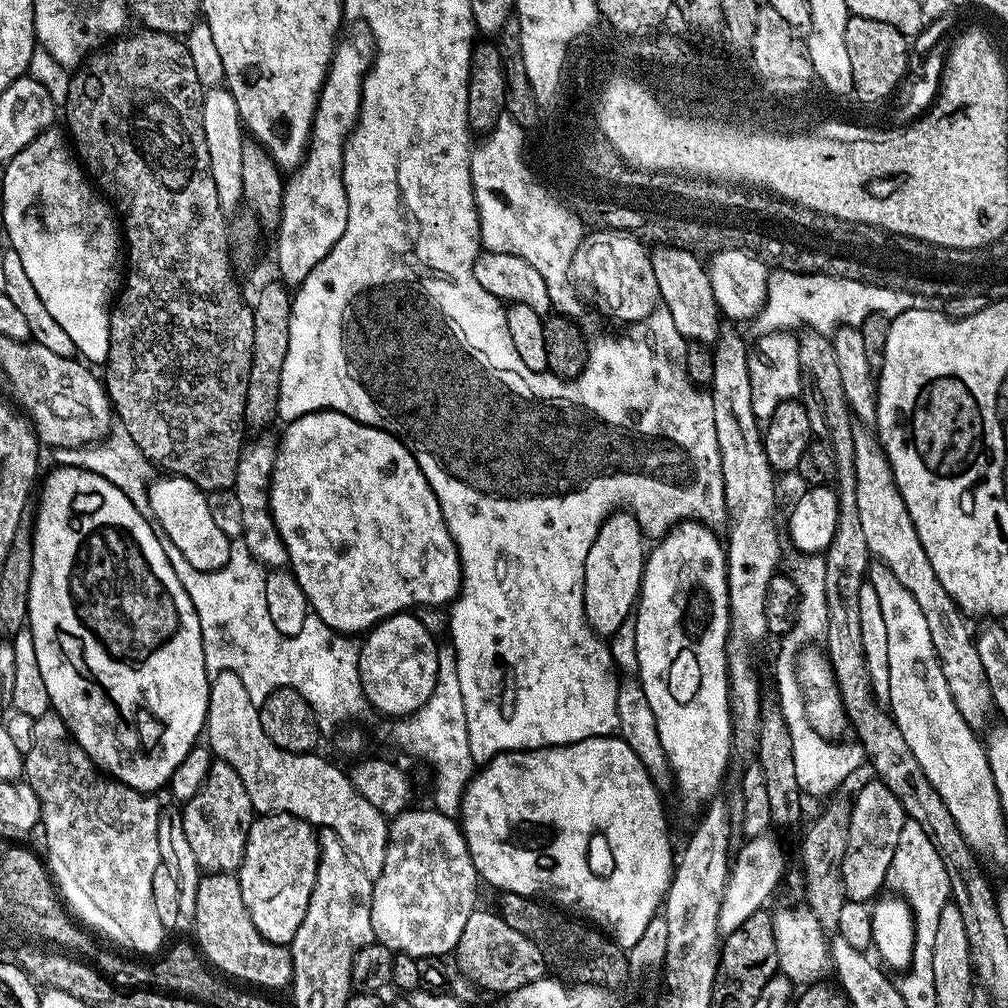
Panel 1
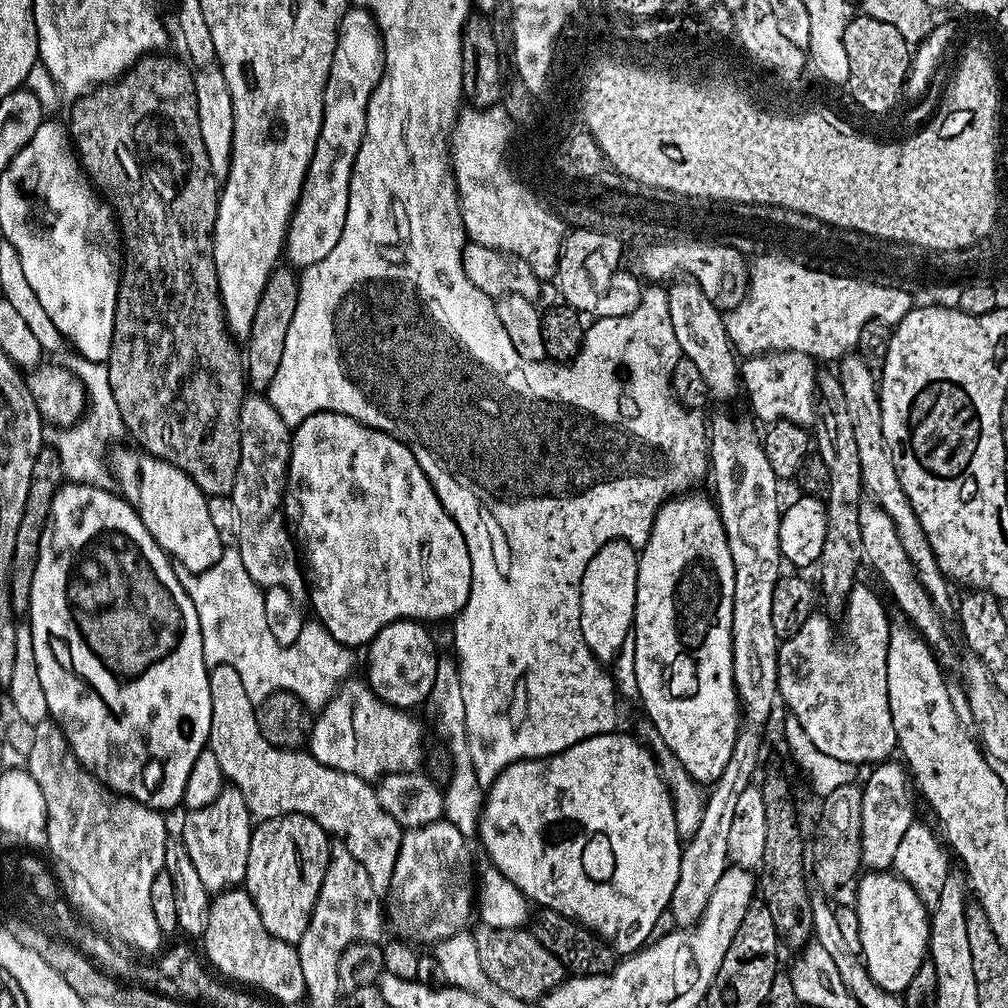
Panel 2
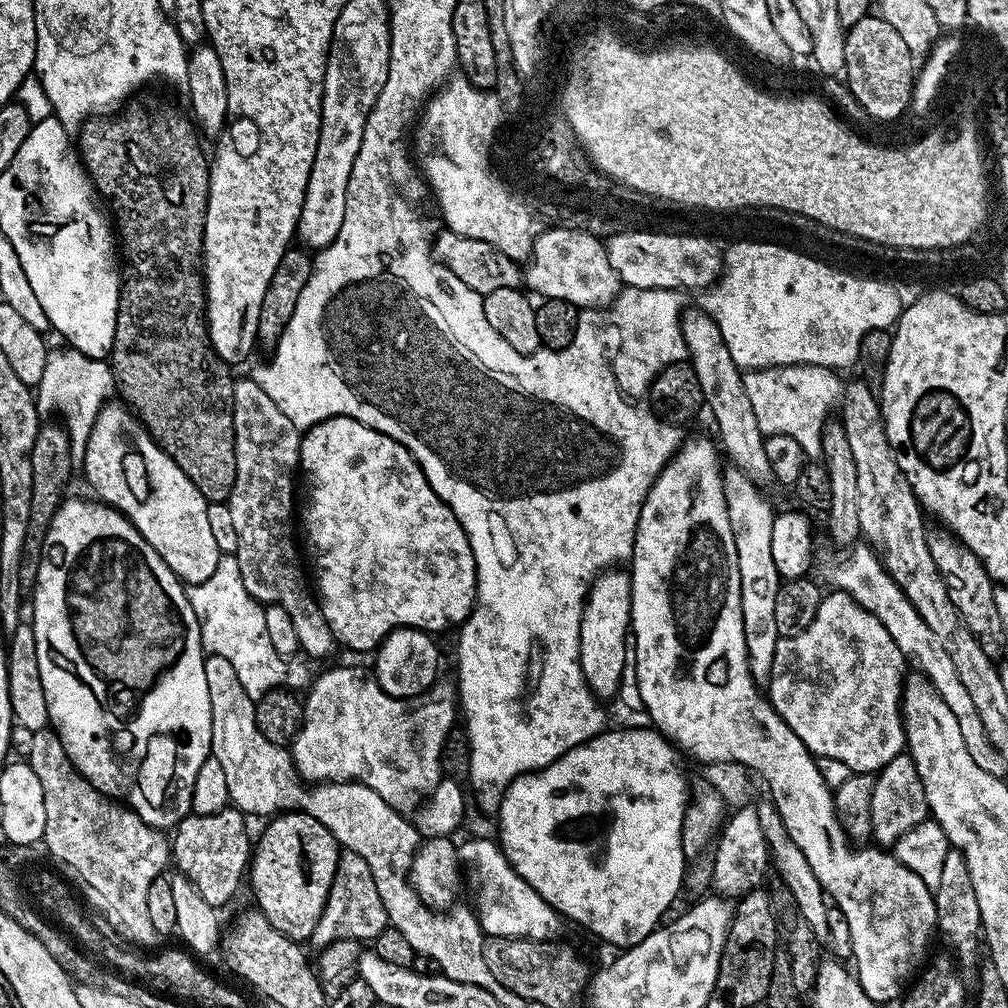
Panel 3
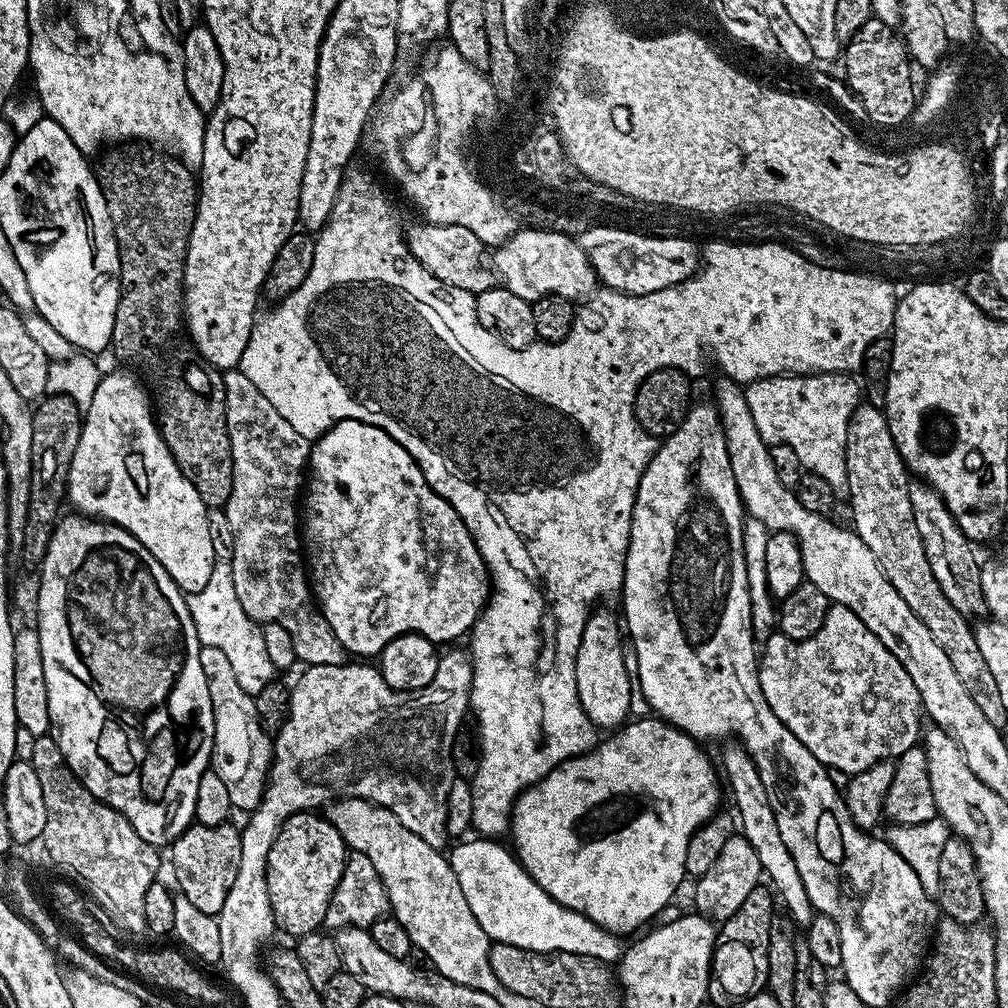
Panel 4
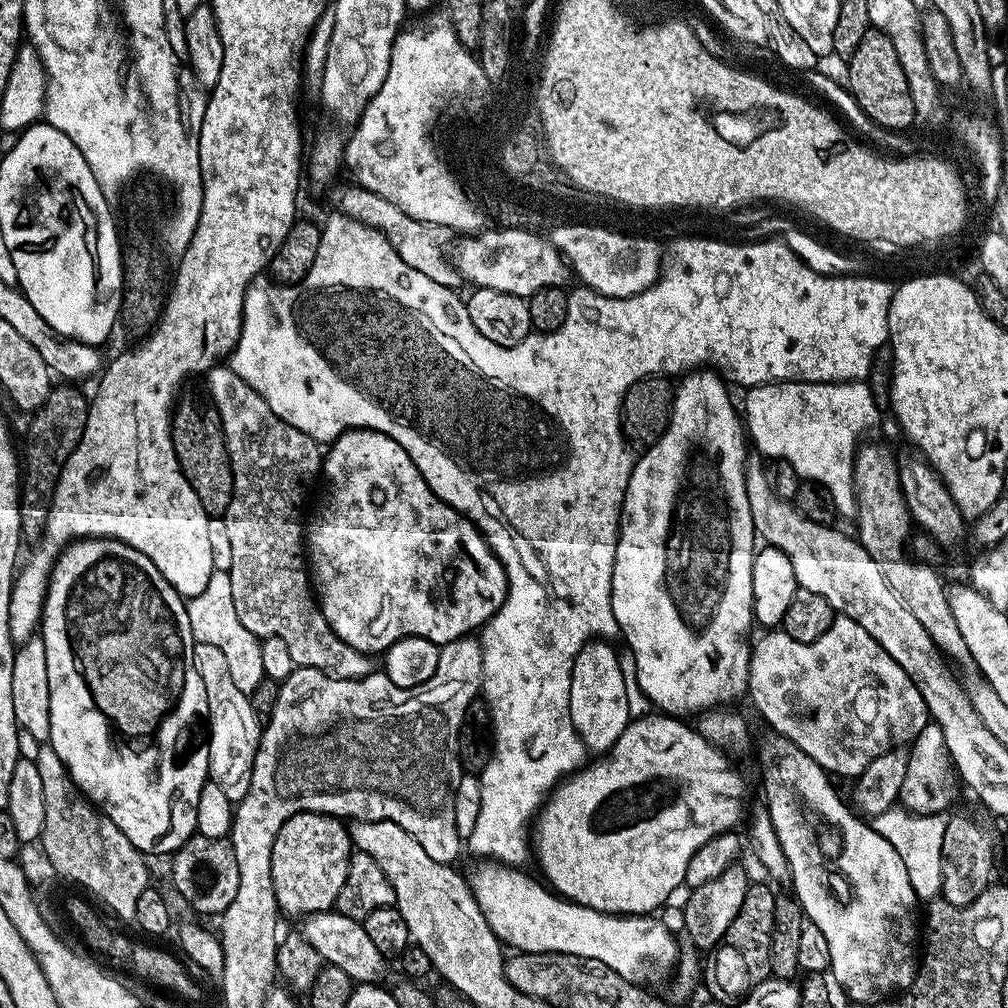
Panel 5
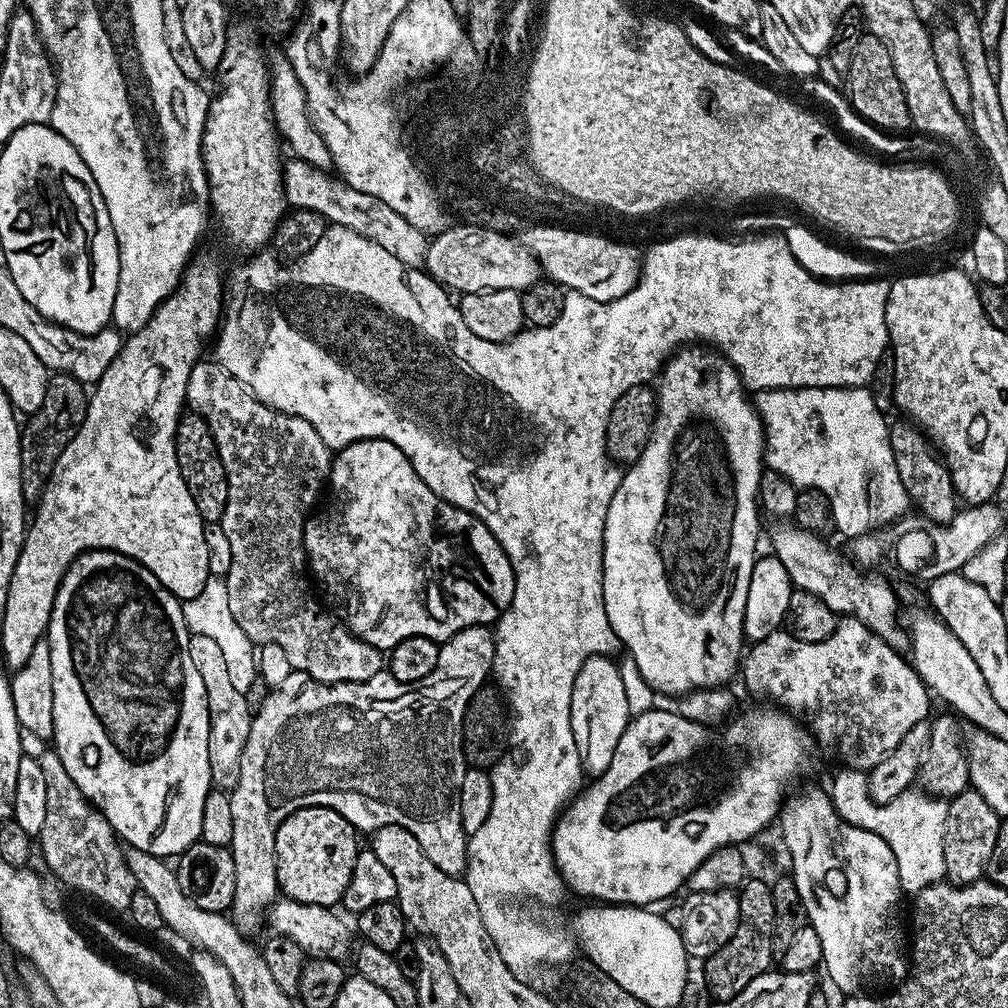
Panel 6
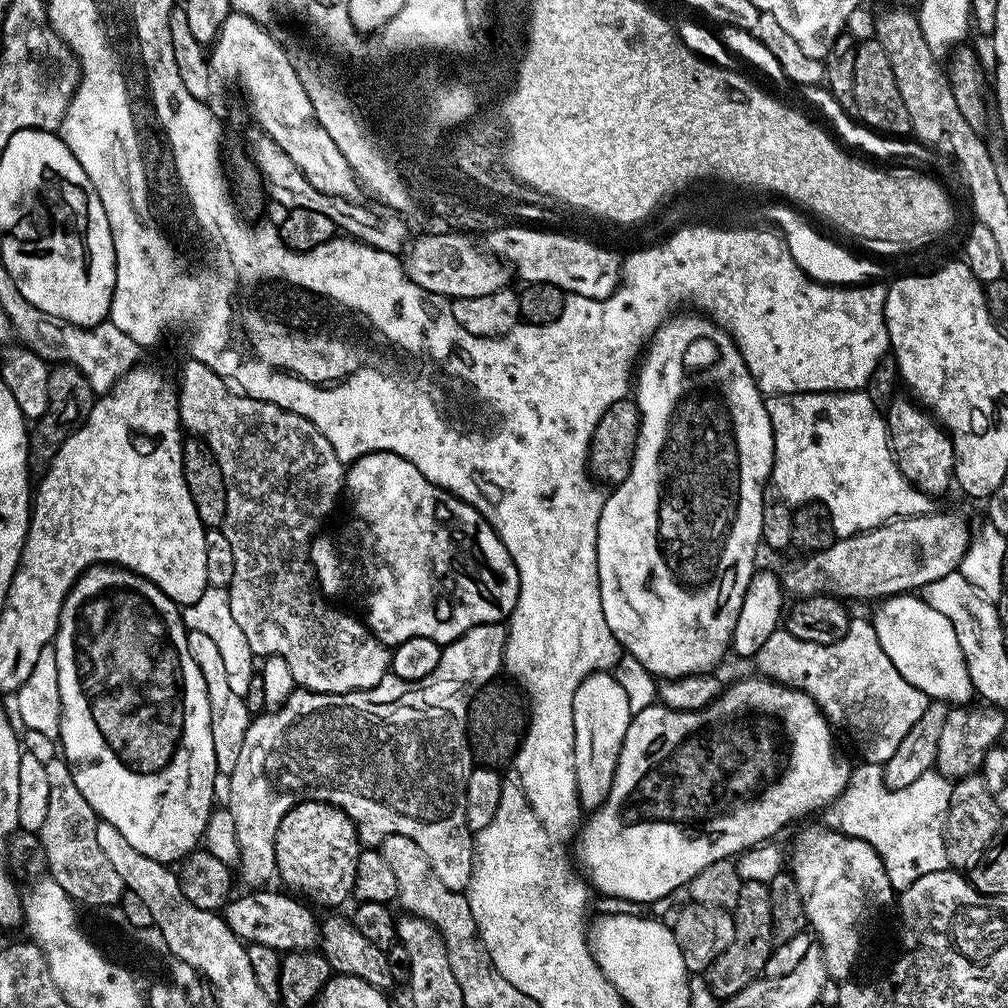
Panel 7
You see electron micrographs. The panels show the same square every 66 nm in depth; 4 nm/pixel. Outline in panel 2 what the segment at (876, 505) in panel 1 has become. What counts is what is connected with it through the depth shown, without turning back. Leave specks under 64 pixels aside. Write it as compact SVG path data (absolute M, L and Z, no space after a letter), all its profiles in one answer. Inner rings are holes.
M864 502L858 510L858 522L862 522L862 546L867 567L872 567L880 575L881 582L888 587L888 592L896 599L897 606L909 616L907 619L911 627L915 628L941 657L950 655L952 644L948 641L948 632L944 629L943 618L940 617L943 616L941 609L937 608L922 582L916 578L916 569L898 538L898 530L890 514L886 514L880 504Z

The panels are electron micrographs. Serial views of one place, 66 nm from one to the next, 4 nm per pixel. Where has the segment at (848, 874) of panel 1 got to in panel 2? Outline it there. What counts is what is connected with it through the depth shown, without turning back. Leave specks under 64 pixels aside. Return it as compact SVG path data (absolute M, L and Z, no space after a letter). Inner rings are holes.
M881 762L871 769L868 781L862 787L862 838L860 839L860 862L868 870L888 870L892 868L894 854L902 843L902 834L910 830L914 822L912 816L912 796L908 793L910 776L903 763Z

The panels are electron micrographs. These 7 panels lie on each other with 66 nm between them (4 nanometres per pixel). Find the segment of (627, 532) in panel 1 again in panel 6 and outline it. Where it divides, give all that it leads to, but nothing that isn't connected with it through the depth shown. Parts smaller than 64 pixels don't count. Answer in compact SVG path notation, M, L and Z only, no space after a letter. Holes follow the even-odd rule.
M608 654L588 658L582 670L578 670L578 678L574 678L574 690L570 694L570 726L574 730L574 742L584 761L585 773L592 778L599 777L610 766L614 750L618 750L618 742L630 719L620 664L612 659Z

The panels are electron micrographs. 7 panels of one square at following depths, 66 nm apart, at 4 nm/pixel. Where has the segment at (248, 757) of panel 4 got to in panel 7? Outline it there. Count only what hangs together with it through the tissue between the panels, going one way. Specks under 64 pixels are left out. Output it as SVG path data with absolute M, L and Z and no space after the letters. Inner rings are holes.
M189 631L188 649L190 658L194 658L194 662L198 662L198 670L202 670L202 678L206 682L210 698L210 734L214 738L214 762L217 773L230 774L234 766L238 766L242 742L246 742L246 730L250 723L248 707L243 696L234 694L234 689L228 684L222 654L207 634Z

